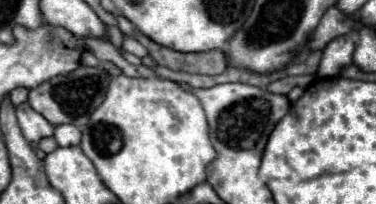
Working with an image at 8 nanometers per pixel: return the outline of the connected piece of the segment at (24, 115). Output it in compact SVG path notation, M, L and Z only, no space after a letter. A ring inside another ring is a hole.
M24 102L16 108L16 118L18 118L22 134L28 142L40 142L42 138L54 134L54 126L50 122L46 122L46 118L42 118L38 112L34 112L28 102Z

